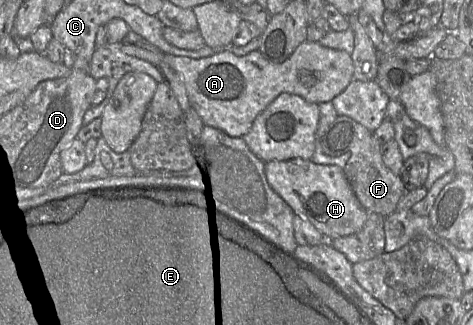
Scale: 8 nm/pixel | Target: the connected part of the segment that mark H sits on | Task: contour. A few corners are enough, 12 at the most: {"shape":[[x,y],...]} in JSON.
{"shape":[[267,162],[270,186],[328,240],[368,212],[342,168]]}

